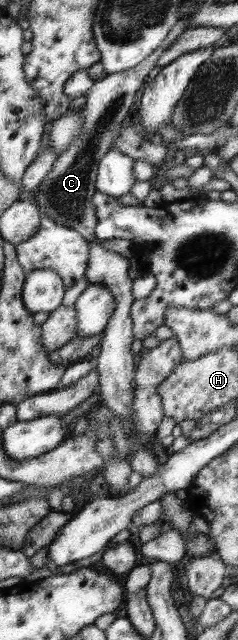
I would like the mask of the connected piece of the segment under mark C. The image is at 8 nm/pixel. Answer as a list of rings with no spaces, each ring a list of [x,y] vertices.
[[[178,20],[178,23],[170,29],[162,47],[155,49],[143,62],[132,69],[108,74],[100,81],[94,82],[88,90],[88,99],[80,112],[83,115],[83,124],[79,129],[79,134],[62,153],[58,153],[50,174],[42,181],[40,188],[29,196],[36,203],[36,207],[42,211],[43,216],[54,219],[62,227],[79,232],[88,242],[94,241],[98,219],[92,197],[97,193],[95,181],[99,161],[111,150],[112,140],[121,128],[122,121],[126,119],[138,91],[149,80],[147,75],[155,73],[155,65],[160,56],[180,37],[181,33],[190,27],[191,25],[186,20]]]

